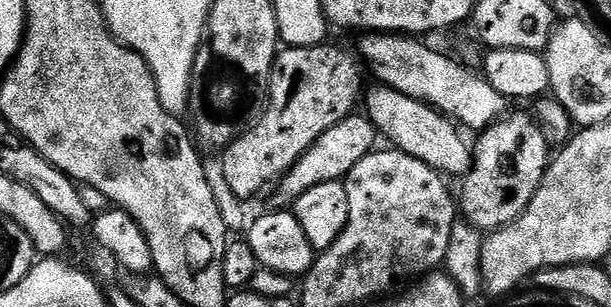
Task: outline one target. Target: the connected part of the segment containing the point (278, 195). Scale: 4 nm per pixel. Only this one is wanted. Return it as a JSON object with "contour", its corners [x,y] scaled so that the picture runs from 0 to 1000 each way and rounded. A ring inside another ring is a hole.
{"contour":[[[597,368],[571,375],[563,394],[543,407],[537,433],[517,446],[517,459],[493,505],[476,557],[455,586],[445,622],[447,671],[455,681],[473,678],[498,629],[504,629],[504,616],[517,603],[530,603],[530,590],[565,586],[566,570],[576,564],[576,550],[583,550],[583,537],[589,537],[589,524],[596,524],[596,511],[602,511],[614,489],[617,466],[612,463],[620,463],[620,453],[617,420]]]}

